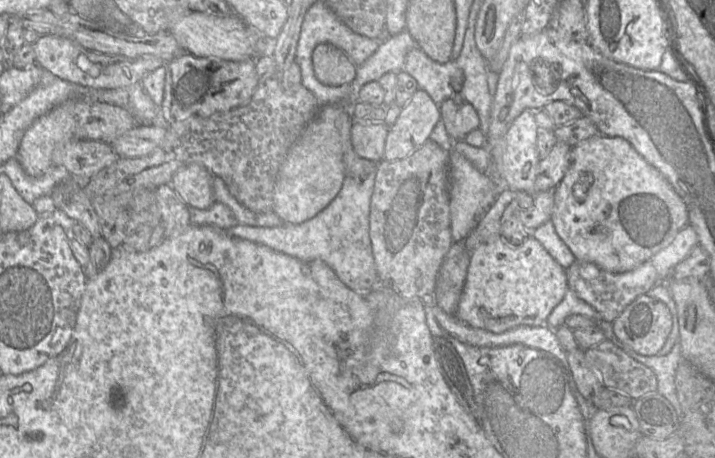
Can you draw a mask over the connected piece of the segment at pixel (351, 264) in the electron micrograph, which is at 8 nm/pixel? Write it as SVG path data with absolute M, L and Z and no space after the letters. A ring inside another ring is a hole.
M372 171L362 181L345 176L339 193L329 205L304 222L297 224L284 223L278 227L261 227L237 223L226 229L226 232L229 235L268 246L275 251L302 261L321 260L335 272L339 280L348 288L355 292L369 292L379 281L369 236L370 203L374 191L375 177L375 171Z

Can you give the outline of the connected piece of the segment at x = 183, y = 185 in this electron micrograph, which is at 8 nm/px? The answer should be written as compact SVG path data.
M190 163L174 174L170 185L190 207L207 209L216 201L212 175L203 165Z

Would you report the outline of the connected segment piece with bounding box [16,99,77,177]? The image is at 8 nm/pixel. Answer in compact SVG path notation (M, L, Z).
M69 99L54 108L48 111L46 114L42 115L38 119L36 119L33 124L25 131L23 138L20 142L20 146L16 155L16 158L19 160L21 166L24 171L33 177L42 176L46 173L52 166L61 166L61 165L53 165L52 157L53 153L59 145L63 145L64 143L75 139L74 138L74 106L77 99Z

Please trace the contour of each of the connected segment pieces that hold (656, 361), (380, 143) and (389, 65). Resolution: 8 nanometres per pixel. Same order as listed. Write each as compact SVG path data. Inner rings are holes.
M598 323L601 323L601 328L605 333L606 340L612 341L615 345L623 349L630 357L653 370L658 382L657 393L664 396L673 405L680 421L683 422L683 412L675 387L676 371L683 359L678 341L666 355L644 356L636 353L631 348L618 341L613 335L611 323Z
M354 121L351 128L351 141L355 153L367 160L383 160L388 127L384 122Z
M407 29L382 41L377 50L357 68L356 77L351 82L355 88L356 99L359 88L364 84L378 81L386 73L403 71L406 55L415 45L416 43Z

